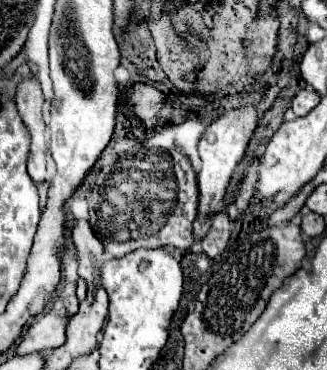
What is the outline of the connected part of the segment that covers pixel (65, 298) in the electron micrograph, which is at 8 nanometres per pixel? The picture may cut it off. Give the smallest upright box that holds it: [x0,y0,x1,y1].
[58,283,78,319]

